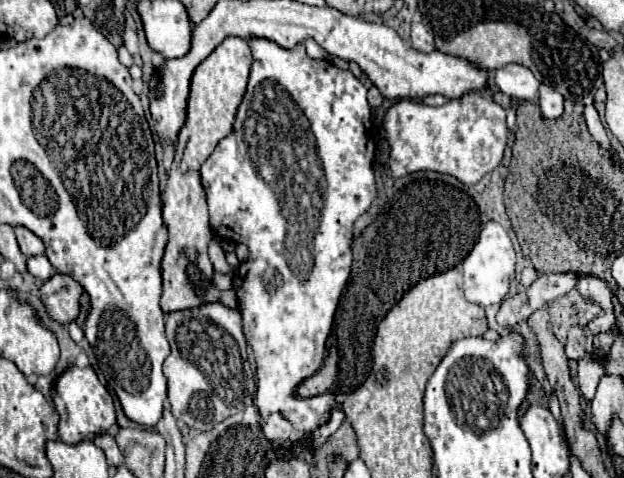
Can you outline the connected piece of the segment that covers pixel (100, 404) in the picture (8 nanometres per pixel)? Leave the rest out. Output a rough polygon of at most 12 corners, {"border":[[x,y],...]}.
{"border":[[91,366],[55,384],[67,444],[115,426],[115,406]]}

